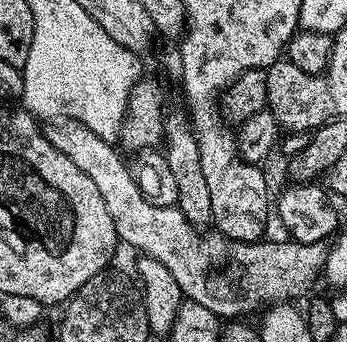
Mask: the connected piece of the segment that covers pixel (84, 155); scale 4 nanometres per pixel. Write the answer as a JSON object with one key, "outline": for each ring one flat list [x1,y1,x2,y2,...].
{"outline":[[78,120,50,123,47,135,57,150,67,154,67,158,95,182,107,205,107,214,111,214,111,222,115,222,118,241,125,243,126,240,131,247,138,248,138,253,163,262,163,266,171,270,175,282,179,282,182,297,207,306,211,314,245,318,256,308,296,301,296,296,303,295,325,271,327,248,324,243,300,244,292,238,264,242,227,240,216,230,200,236,197,233,200,231,187,222,180,208,147,202,133,180,130,165,124,160,126,157,110,141,99,138,95,130,87,130]]}

